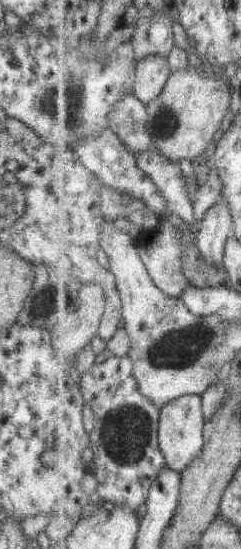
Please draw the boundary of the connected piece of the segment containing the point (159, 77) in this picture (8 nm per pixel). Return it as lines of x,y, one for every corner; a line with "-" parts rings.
152,53
139,61
135,94
147,103
158,99
170,81
173,69
168,58
162,53

